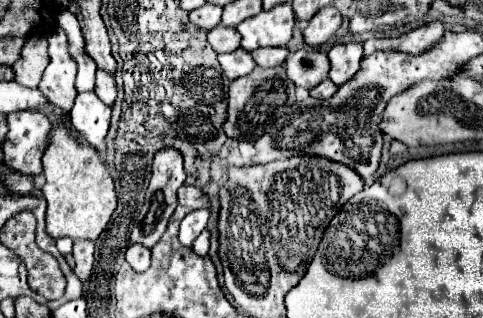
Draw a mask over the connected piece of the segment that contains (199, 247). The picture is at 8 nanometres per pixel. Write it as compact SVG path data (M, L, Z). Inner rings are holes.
M204 230L204 232L194 240L192 250L194 250L198 256L206 256L206 254L208 254L208 248L210 248L210 234L208 234L208 230Z

